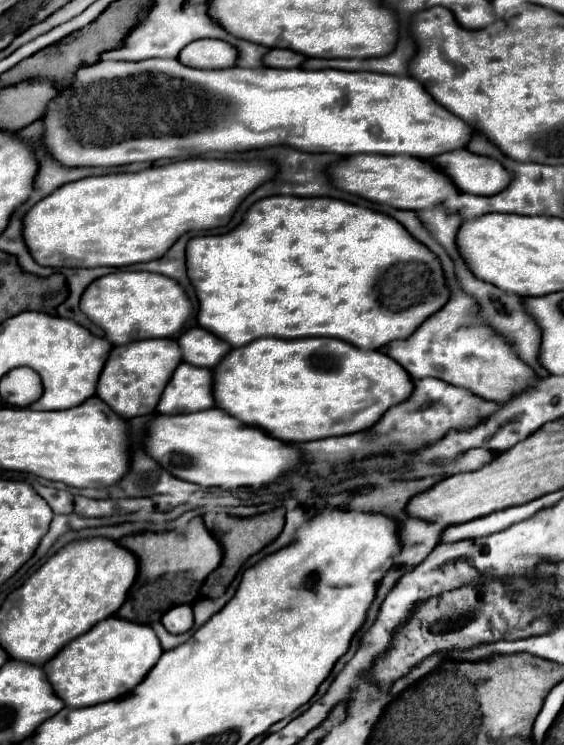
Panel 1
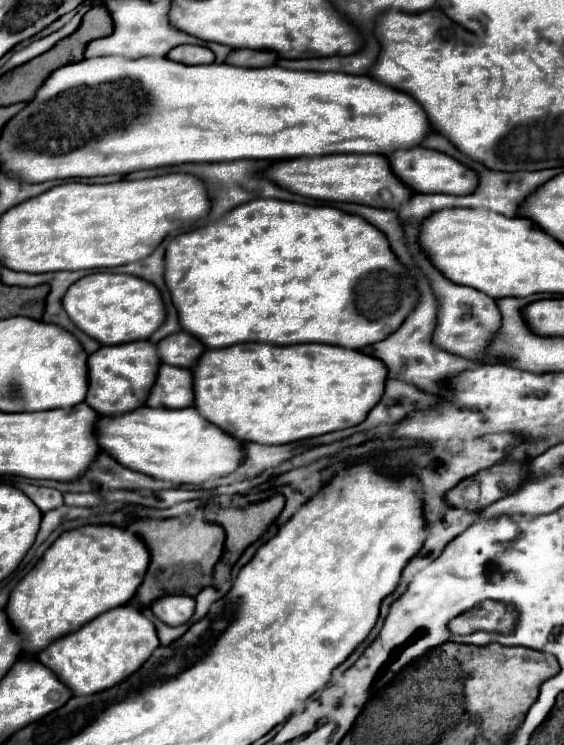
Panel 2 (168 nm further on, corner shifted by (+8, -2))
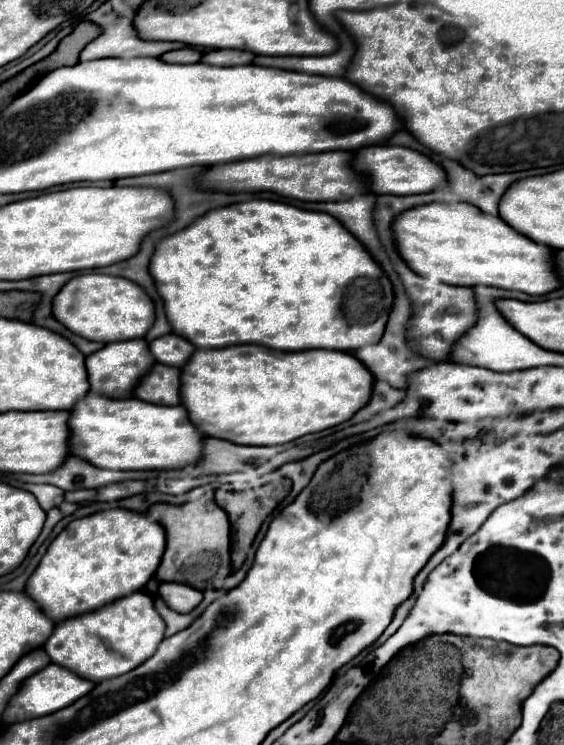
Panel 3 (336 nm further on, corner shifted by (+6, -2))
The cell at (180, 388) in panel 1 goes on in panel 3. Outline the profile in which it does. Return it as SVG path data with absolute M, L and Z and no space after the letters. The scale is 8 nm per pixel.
M155 363L153 369L141 379L135 397L157 405L181 405L181 371L177 367Z

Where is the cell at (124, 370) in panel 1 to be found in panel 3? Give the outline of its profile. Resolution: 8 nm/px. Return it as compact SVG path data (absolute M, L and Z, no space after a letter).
M139 339L139 341L109 343L103 349L89 355L85 363L87 363L87 373L89 373L91 393L103 395L109 399L129 399L133 397L133 391L137 383L141 381L141 377L145 377L145 373L153 367L155 357L151 355L147 341Z

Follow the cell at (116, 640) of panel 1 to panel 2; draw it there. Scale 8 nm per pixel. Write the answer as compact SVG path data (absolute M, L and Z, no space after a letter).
M123 605L95 617L75 633L53 641L37 655L37 659L57 673L59 679L73 691L73 695L91 695L127 679L149 659L157 647L159 639L155 625L141 613L139 607Z

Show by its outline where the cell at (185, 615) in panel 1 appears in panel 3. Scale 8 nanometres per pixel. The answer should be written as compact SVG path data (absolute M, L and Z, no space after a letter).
M173 583L159 585L159 595L167 603L167 607L177 613L193 611L203 599L201 591L197 591L189 585L173 585Z

